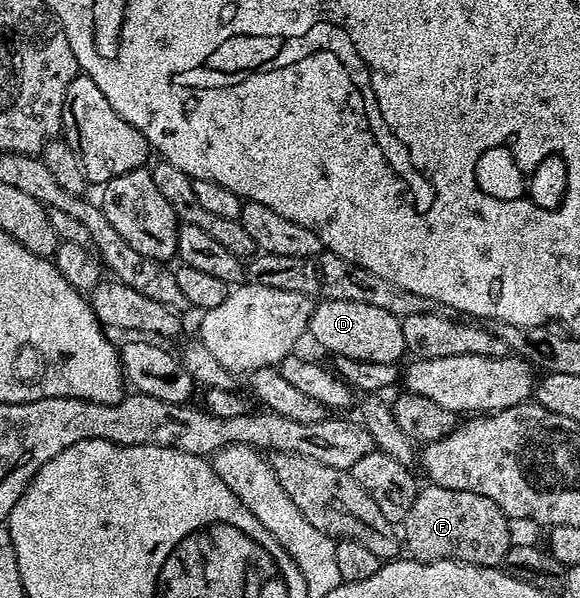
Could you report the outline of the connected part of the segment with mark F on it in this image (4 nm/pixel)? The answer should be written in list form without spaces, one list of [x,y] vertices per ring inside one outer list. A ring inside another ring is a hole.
[[[436,486],[422,487],[418,491],[415,502],[411,502],[411,510],[403,521],[403,544],[414,560],[457,560],[461,564],[477,564],[481,568],[495,568],[504,565],[505,555],[511,546],[509,543],[510,519],[491,498],[483,498],[483,494],[471,494],[467,490],[451,490]]]

